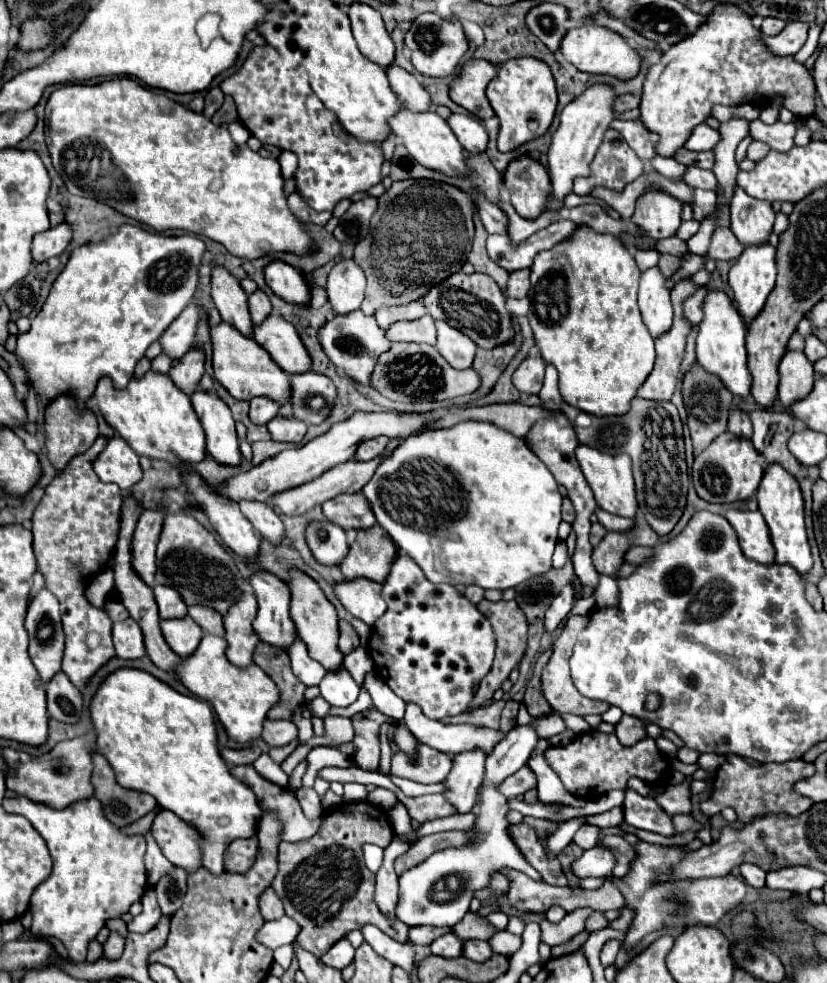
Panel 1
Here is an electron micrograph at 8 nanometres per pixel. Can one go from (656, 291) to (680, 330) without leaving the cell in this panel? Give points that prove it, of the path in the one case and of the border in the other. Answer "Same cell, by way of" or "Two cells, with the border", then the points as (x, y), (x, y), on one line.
Two cells, with the border (654, 340), (658, 340), (659, 337), (668, 333), (673, 326), (674, 309), (670, 298), (670, 290)

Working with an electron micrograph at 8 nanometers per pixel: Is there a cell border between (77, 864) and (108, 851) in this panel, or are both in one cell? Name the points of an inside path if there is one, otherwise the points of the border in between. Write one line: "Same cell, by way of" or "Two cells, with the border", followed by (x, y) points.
Same cell, by way of (93, 857)

